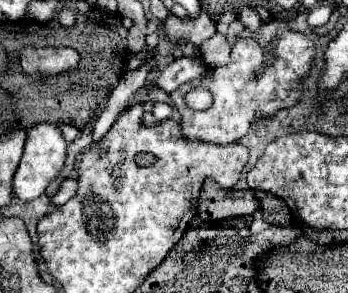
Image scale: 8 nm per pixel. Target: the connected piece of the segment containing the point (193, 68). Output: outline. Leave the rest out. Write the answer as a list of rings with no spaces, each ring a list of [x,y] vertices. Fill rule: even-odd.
[[[180,57],[172,61],[166,69],[160,71],[160,77],[156,79],[156,85],[168,93],[176,91],[182,83],[198,79],[206,71],[206,63],[202,59],[190,59],[190,57]]]

